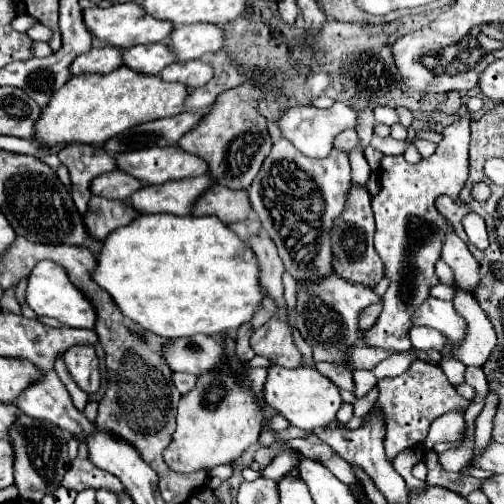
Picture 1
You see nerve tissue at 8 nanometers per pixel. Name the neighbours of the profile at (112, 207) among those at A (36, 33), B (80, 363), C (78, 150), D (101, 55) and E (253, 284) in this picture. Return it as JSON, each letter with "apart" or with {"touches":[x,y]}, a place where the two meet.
{"A":"apart","B":"apart","C":{"touches":[88,206]},"D":"apart","E":{"touches":[122,226]}}

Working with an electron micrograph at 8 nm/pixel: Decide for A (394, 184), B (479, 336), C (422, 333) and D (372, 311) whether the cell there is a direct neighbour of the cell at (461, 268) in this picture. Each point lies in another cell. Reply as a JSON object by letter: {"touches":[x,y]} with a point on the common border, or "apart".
{"A":{"touches":[442,244]},"B":{"touches":[465,292]},"C":"apart","D":"apart"}

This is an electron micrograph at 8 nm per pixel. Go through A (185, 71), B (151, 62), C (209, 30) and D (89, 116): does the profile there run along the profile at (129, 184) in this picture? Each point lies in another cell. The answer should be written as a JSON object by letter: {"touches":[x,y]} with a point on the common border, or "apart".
{"A":"apart","B":"apart","C":"apart","D":"apart"}

